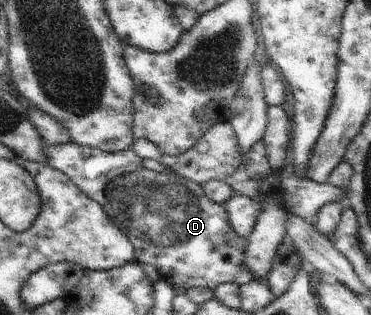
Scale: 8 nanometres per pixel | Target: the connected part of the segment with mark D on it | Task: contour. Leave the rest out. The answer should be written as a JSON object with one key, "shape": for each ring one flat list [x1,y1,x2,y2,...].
{"shape":[[72,142,64,143,64,145,56,145,56,147,46,146,46,155,48,155,49,167,62,171,62,174,65,174,85,195,88,195,90,199,102,205,103,211,108,215,112,224,118,227,118,230,133,244,137,262,150,264,158,268,161,277,165,281,168,281,174,289,190,290,200,287,216,290,216,287,223,282,233,282,238,286,242,286,254,280,254,275,250,275,250,271,246,271,246,263,244,263,244,257,242,257,242,255,244,255,244,249,246,249,247,239,242,239,242,237,238,237,238,235,234,233,234,229,230,227,226,209,224,209,223,205,210,201,208,195,204,192,203,185,198,185,198,183,190,179,180,177,178,173,175,173,170,167,166,167,166,165,163,165,159,161,138,157,132,149,112,153,104,152,102,149,93,146,80,146]]}

